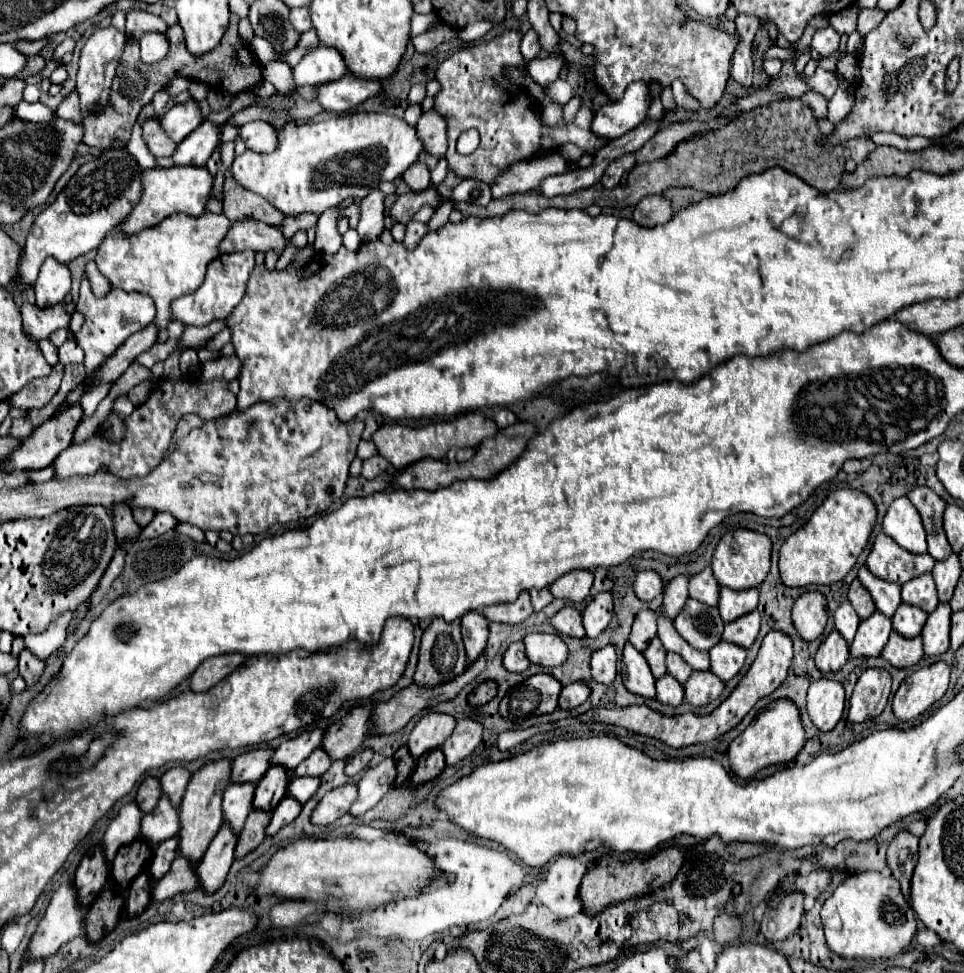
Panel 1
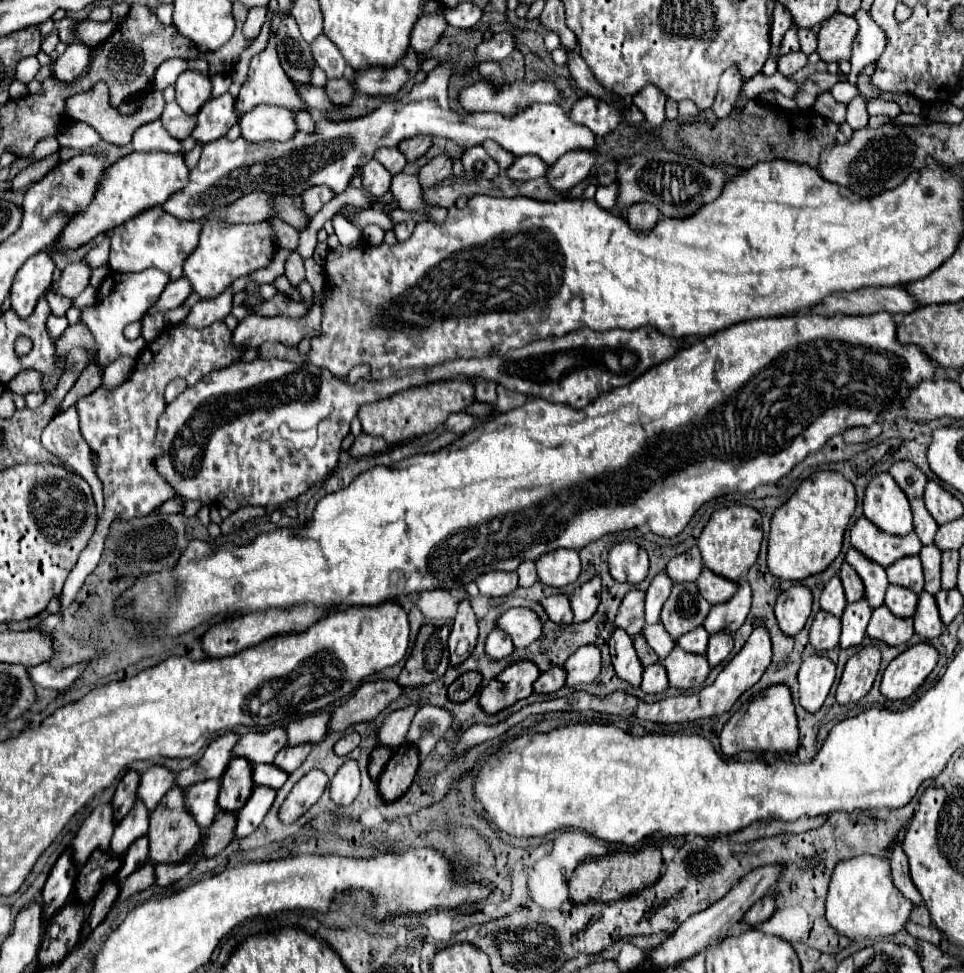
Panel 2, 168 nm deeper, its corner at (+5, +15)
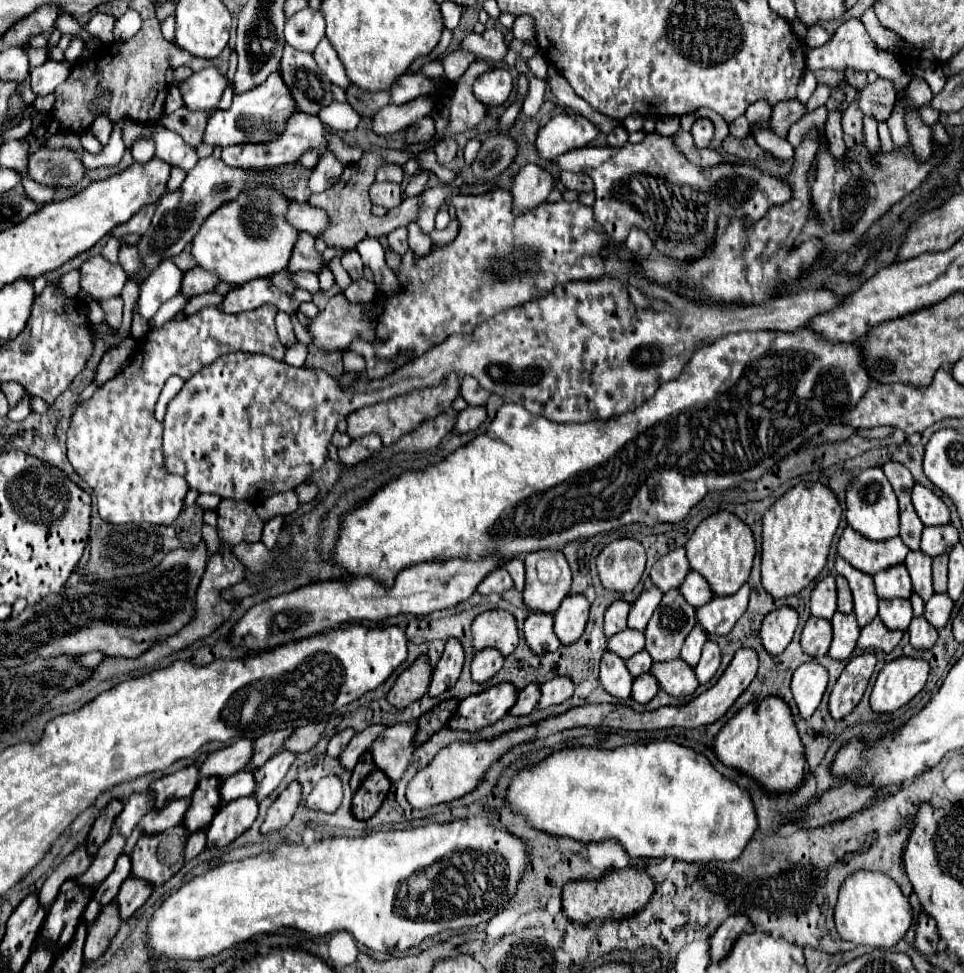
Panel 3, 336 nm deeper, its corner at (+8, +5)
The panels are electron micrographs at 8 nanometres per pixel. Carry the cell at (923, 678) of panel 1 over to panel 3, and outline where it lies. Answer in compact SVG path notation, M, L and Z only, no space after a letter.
M899 657L879 671L869 705L875 713L893 713L909 703L927 683L929 663L913 657Z

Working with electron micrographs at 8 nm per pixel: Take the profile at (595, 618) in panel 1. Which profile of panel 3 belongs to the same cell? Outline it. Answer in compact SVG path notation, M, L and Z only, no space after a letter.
M567 595L561 607L553 613L553 631L561 645L575 643L581 637L589 615L589 601L585 595Z

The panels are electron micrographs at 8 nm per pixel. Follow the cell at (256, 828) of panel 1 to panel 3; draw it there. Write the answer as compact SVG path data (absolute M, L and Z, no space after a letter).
M195 831L185 841L185 859L193 859L201 851L205 851L205 835L203 835L203 831Z

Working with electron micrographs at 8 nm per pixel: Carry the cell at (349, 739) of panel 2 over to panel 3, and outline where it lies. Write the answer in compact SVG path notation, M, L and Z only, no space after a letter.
M347 727L347 729L343 729L343 731L339 731L339 733L335 733L331 739L329 739L329 745L327 745L327 755L329 757L337 757L339 753L341 753L341 749L349 743L349 739L353 737L353 729L351 727Z

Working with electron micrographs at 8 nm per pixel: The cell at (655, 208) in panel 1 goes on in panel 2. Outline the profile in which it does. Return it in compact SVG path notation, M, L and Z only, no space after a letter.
M634 203L626 209L626 219L630 221L632 229L646 231L656 225L656 221L660 219L660 211L648 203Z

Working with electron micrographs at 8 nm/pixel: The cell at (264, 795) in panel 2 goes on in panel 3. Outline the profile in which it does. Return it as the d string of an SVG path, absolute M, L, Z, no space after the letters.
M243 797L231 803L225 803L217 809L213 821L205 827L207 835L207 849L211 847L225 847L235 837L239 837L257 817L257 799Z

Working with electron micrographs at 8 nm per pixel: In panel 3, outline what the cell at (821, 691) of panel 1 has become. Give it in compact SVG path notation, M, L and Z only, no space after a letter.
M815 661L803 663L801 667L795 669L791 677L791 691L801 717L807 719L813 715L827 689L827 679L829 679L827 669Z

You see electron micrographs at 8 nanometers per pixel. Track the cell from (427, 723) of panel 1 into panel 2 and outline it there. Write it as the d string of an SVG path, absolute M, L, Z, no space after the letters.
M408 705L404 709L398 709L386 717L386 721L380 727L378 733L378 743L380 745L390 745L390 747L400 747L406 743L408 729L412 725L412 719L420 705Z

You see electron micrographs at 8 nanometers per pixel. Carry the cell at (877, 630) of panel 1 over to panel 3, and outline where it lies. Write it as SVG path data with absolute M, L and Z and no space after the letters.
M835 613L831 625L833 625L833 641L827 655L831 659L847 659L853 653L859 637L859 625L855 623L855 615Z

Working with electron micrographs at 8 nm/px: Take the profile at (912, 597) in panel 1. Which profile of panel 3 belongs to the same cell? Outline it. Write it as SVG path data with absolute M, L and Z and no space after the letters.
M895 565L875 573L873 583L877 597L881 599L893 599L893 597L909 599L911 595L911 579L905 565Z

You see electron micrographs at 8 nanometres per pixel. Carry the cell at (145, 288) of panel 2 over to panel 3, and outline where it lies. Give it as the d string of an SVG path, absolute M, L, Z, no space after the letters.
M165 259L157 267L157 271L151 273L141 285L139 293L141 317L151 319L161 307L161 303L175 297L181 291L181 281L183 281L183 271L171 259Z

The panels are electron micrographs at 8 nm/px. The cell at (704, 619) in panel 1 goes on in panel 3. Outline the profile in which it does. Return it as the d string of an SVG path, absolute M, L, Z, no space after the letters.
M677 589L665 593L645 629L645 651L653 663L677 659L695 623L695 607L691 607Z

